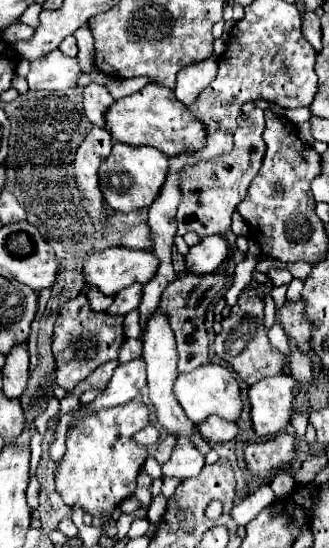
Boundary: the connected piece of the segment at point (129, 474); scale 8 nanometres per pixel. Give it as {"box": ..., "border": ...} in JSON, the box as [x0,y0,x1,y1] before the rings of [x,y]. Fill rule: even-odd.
{"box":[54,400,148,518],"border":[[[136,400],[96,414],[86,414],[84,420],[78,420],[68,432],[68,450],[54,474],[56,492],[64,504],[80,508],[94,518],[102,518],[110,516],[122,500],[132,496],[138,472],[146,460],[146,448],[138,446],[132,436],[144,426],[148,426],[148,408]]]}

